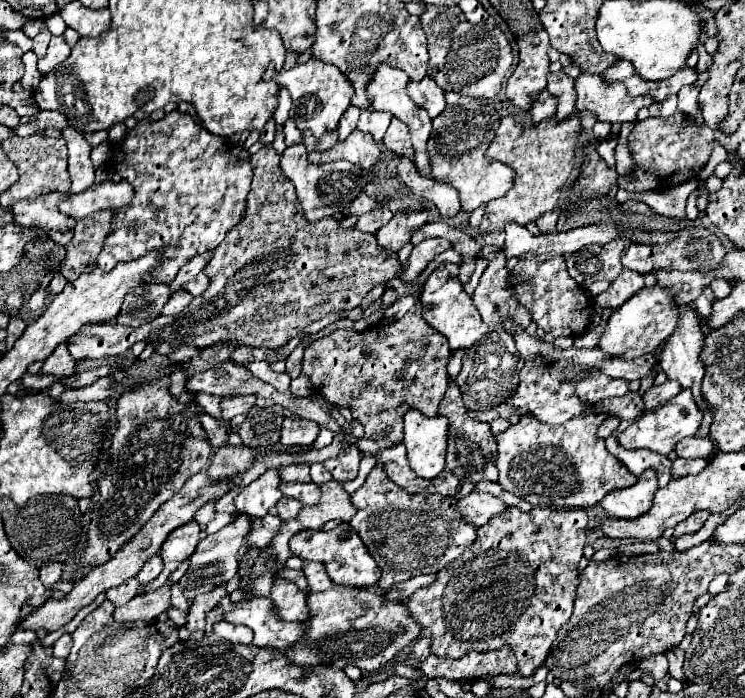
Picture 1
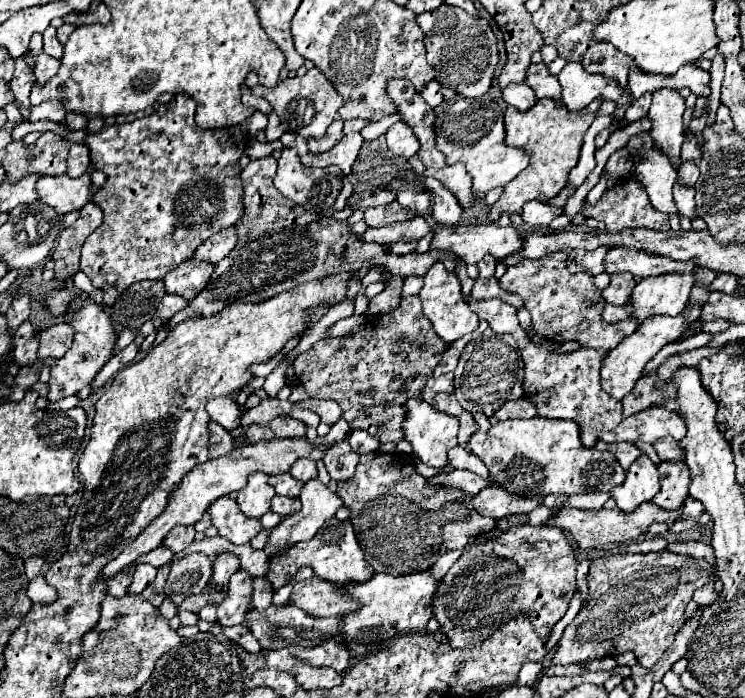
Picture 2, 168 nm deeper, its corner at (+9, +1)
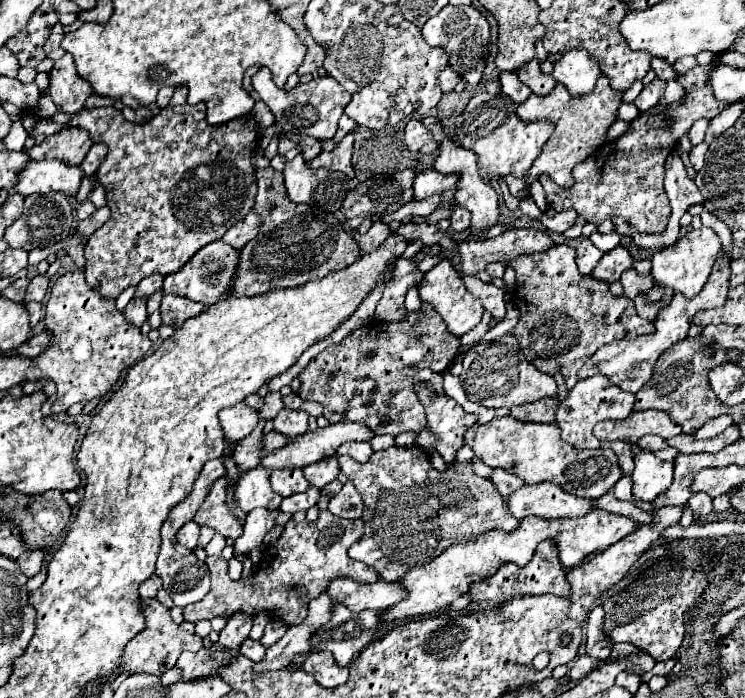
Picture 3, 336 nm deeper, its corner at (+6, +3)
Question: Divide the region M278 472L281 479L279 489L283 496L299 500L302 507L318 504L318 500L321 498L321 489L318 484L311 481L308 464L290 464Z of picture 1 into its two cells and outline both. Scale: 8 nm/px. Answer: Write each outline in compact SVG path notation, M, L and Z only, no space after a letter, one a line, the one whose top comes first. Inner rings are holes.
M290 464L278 470L279 477L283 482L301 482L308 483L311 481L310 466L308 464Z
M281 481L279 489L283 496L299 500L302 507L314 506L321 498L321 489L313 481L308 483Z

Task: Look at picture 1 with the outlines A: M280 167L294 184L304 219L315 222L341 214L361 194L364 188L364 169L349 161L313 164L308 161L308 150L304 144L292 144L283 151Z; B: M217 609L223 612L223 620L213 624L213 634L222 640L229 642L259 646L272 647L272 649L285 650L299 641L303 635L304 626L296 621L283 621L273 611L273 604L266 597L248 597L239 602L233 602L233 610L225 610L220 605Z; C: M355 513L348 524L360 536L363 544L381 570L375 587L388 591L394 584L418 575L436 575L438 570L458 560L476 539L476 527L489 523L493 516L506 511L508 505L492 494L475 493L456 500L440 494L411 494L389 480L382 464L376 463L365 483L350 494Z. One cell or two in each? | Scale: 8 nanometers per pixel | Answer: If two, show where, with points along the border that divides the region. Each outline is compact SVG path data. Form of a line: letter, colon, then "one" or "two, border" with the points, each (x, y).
A: one
B: two, border (223, 620), (245, 625), (253, 634), (252, 642)
C: two, border (456, 501), (455, 508), (461, 514), (461, 517), (466, 523), (475, 527)

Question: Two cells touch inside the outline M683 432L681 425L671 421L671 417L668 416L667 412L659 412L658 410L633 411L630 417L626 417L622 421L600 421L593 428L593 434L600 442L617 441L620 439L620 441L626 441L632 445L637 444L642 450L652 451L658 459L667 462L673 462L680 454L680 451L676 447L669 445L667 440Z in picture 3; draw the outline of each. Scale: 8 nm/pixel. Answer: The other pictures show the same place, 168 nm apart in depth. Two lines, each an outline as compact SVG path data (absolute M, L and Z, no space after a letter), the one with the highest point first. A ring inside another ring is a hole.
M658 410L633 411L630 417L622 421L600 421L593 428L593 434L600 442L626 441L636 444L646 435L659 435L668 440L683 433L681 425L671 421L667 412Z
M646 435L641 437L636 444L639 445L642 450L652 451L653 454L655 454L658 459L662 459L662 461L673 462L680 454L680 451L678 451L676 447L669 445L667 440L659 437L659 435Z

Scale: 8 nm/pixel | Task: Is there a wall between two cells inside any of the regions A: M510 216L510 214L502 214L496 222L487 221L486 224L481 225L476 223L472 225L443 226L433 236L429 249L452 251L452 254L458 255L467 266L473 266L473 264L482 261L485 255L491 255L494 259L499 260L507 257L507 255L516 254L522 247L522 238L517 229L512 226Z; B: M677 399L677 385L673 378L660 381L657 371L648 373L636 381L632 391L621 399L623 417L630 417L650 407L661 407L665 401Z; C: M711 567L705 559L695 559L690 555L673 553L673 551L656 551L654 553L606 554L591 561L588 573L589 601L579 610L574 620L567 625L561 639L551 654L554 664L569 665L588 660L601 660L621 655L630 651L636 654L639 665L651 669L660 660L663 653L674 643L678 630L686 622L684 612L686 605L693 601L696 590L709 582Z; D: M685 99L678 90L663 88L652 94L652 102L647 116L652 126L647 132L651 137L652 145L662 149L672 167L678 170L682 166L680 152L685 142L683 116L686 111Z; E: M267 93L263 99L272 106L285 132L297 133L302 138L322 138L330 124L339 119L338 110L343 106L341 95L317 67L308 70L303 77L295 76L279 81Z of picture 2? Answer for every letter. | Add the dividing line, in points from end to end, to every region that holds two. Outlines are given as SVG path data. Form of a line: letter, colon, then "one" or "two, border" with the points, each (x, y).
A: one
B: one
C: one
D: one
E: one

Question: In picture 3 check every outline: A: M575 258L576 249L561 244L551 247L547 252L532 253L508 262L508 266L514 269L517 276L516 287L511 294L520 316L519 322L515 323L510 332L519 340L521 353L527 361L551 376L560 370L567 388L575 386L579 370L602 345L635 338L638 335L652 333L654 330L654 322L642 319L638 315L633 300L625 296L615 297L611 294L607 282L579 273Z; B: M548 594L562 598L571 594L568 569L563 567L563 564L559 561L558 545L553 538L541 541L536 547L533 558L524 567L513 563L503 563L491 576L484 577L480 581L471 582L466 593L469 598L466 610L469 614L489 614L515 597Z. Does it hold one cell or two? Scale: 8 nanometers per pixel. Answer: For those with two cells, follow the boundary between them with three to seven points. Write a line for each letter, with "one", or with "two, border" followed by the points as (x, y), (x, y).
A: one
B: one

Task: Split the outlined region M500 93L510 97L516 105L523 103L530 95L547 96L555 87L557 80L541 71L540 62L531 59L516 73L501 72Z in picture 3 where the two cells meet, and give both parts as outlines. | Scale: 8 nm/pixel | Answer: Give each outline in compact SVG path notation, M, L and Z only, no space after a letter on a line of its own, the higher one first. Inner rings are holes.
M536 58L531 59L516 74L520 81L530 87L532 94L547 96L555 87L557 80L551 75L541 71L540 62Z
M501 72L499 83L500 93L506 97L510 97L516 105L523 103L532 95L530 87L523 84L516 73Z

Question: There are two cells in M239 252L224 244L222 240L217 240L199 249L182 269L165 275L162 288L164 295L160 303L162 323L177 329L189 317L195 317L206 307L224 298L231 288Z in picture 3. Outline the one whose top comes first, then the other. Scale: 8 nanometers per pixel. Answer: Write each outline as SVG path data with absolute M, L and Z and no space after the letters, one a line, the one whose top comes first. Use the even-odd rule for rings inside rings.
M222 240L206 245L199 249L199 252L195 253L182 269L164 276L162 288L164 294L187 297L187 300L205 305L205 308L217 303L231 288L239 252L237 249L232 249L230 245L224 244Z
M164 294L160 303L160 315L164 325L179 328L189 317L201 313L205 305L187 300L187 297Z

